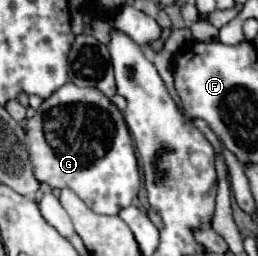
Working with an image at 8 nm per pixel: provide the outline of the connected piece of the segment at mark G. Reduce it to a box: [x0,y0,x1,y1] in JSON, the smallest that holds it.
[27,83,141,215]

